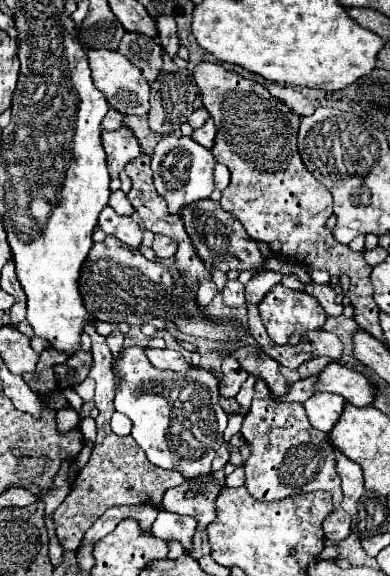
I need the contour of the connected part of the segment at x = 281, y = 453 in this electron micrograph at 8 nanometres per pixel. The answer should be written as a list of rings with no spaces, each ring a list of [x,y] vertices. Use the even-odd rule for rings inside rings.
[[[257,380],[255,396],[249,414],[243,420],[241,434],[251,446],[251,456],[245,462],[245,486],[253,498],[281,500],[295,494],[327,490],[333,496],[333,512],[323,522],[323,532],[329,544],[337,546],[351,530],[351,518],[341,508],[341,478],[335,466],[335,448],[327,434],[315,430],[299,402],[275,402],[267,392],[265,382]]]

